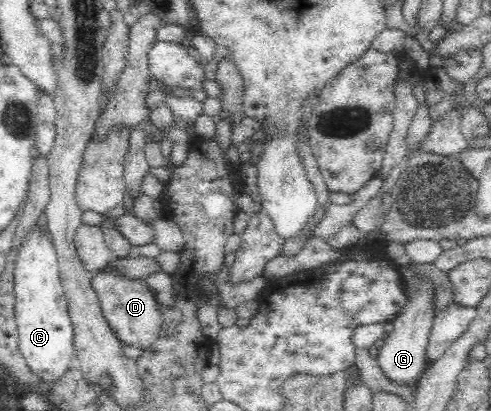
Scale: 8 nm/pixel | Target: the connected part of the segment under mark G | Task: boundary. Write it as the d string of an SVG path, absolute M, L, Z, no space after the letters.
M420 285L406 300L405 307L393 319L394 329L378 345L375 356L380 371L391 383L403 384L410 388L426 369L425 347L429 341L429 329L433 325L433 292L430 285Z

